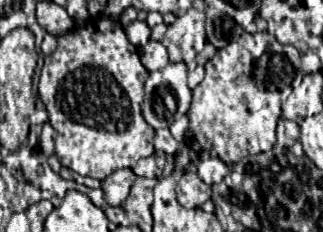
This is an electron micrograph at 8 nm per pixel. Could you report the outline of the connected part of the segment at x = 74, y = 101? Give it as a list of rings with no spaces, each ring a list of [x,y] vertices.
[[[108,17],[88,19],[84,25],[74,27],[66,35],[58,37],[58,49],[44,57],[40,73],[38,93],[50,115],[50,125],[56,129],[56,157],[60,163],[78,175],[94,177],[104,181],[118,169],[132,169],[138,159],[154,153],[152,139],[154,129],[144,121],[140,105],[144,95],[144,81],[148,71],[140,63],[138,49],[128,41],[120,21]]]

